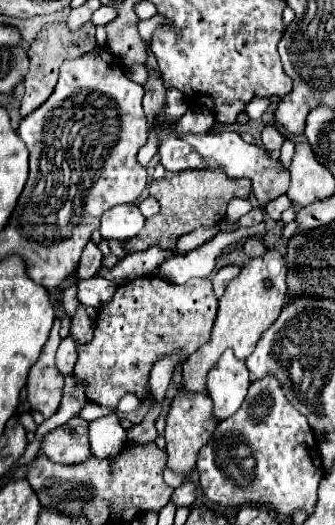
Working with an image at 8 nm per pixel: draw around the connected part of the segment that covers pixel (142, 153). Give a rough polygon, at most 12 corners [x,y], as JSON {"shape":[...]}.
{"shape":[[149,133],[149,143],[137,155],[141,167],[147,167],[157,151],[157,133]]}

